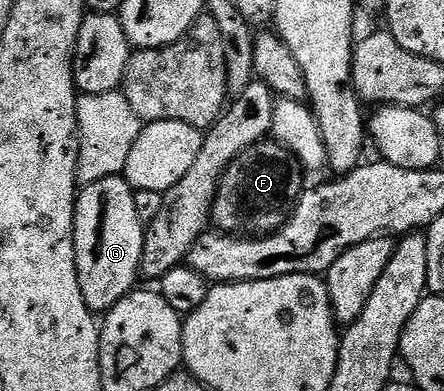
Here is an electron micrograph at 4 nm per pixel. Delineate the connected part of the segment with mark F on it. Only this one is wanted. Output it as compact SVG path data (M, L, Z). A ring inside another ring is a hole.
M262 141L247 148L221 178L213 201L212 226L218 232L238 237L260 237L277 231L288 221L301 198L306 186L304 177L301 164L280 143Z

